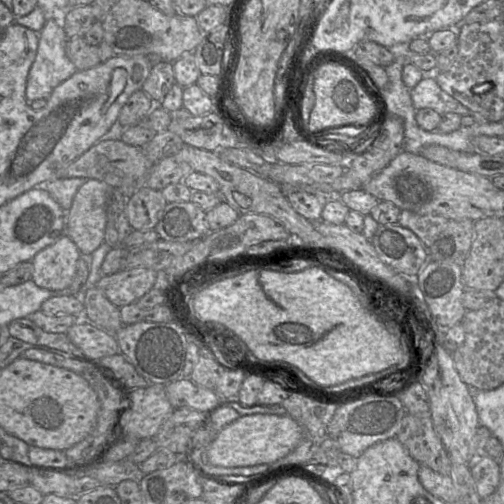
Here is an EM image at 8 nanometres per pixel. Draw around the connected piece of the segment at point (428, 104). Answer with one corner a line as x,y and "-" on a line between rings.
425,73
424,78
410,90
413,106
416,110
431,108
440,115
452,112
461,116
473,116
476,123
487,123
481,114
462,105
443,91
437,83
434,73

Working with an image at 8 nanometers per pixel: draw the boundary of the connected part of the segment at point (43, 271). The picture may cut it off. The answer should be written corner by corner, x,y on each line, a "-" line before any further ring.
64,234
31,260
31,279
37,286
51,291
69,288
75,278
80,257
81,253
75,243

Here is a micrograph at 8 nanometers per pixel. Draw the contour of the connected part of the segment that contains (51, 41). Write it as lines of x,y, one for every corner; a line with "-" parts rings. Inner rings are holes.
46,21
38,36
37,54
27,78
25,94
28,101
48,99
56,86
77,71
66,55
68,38
62,21

